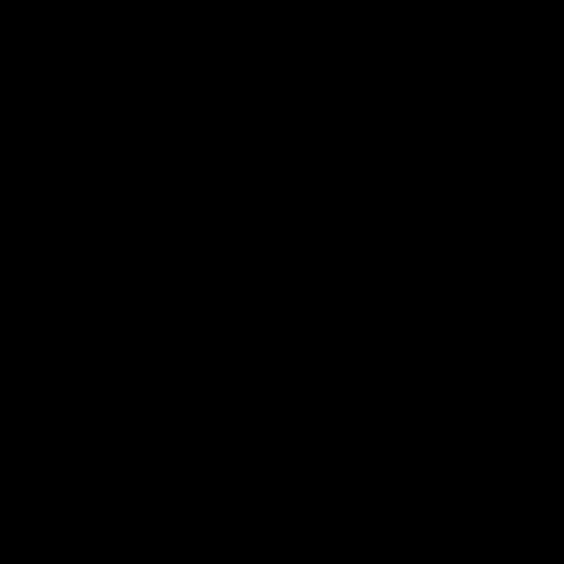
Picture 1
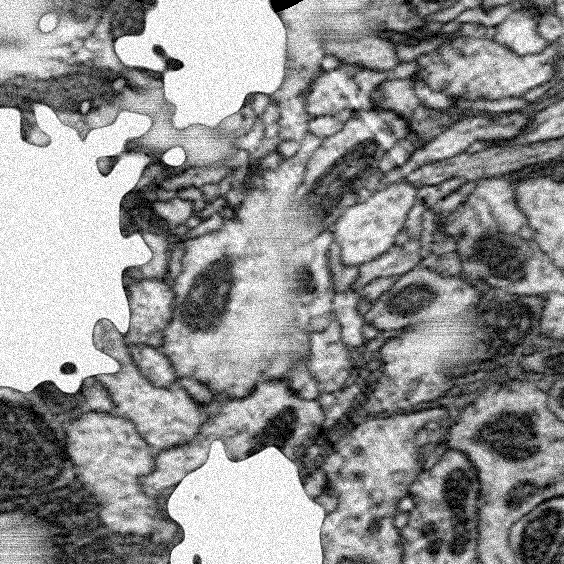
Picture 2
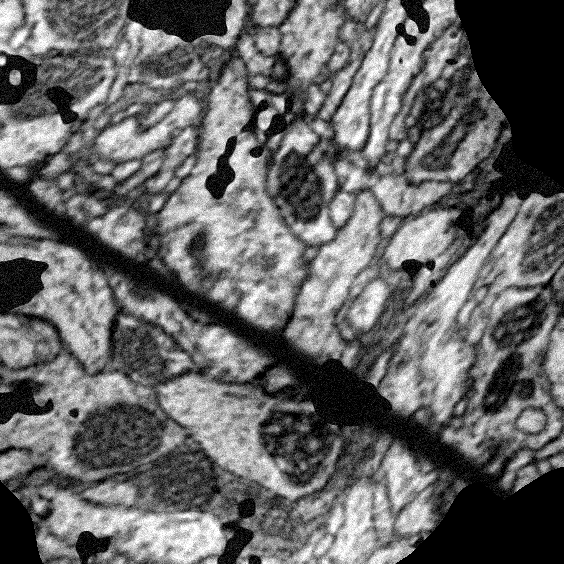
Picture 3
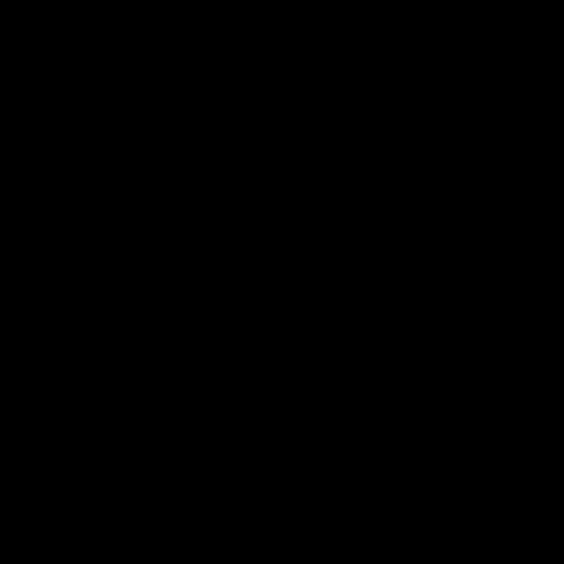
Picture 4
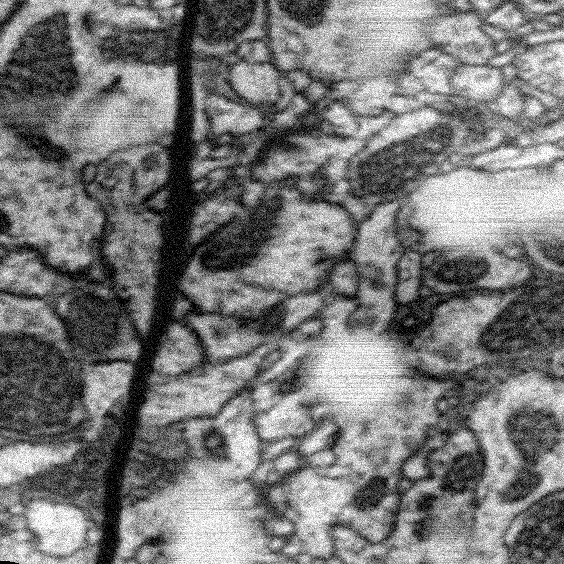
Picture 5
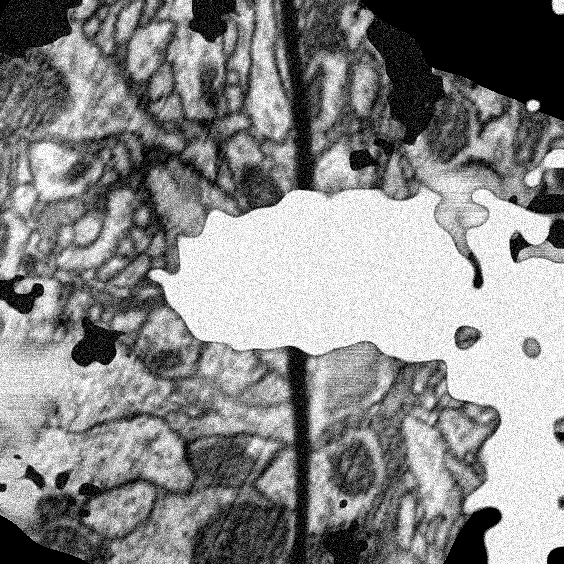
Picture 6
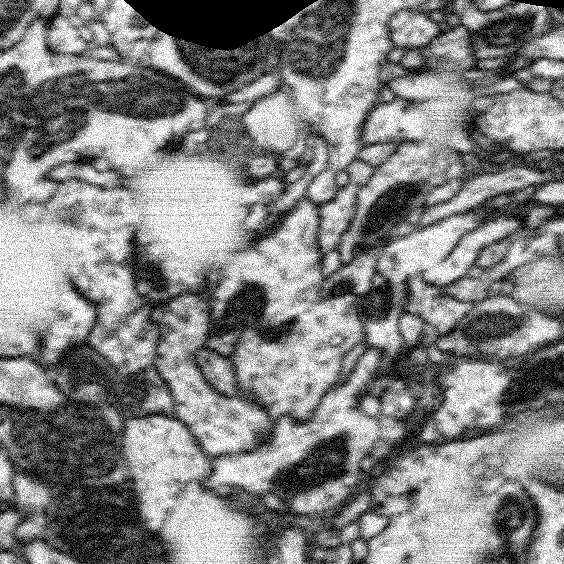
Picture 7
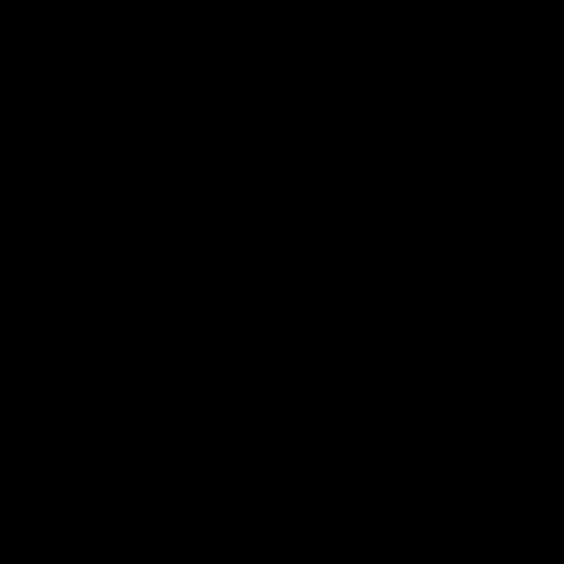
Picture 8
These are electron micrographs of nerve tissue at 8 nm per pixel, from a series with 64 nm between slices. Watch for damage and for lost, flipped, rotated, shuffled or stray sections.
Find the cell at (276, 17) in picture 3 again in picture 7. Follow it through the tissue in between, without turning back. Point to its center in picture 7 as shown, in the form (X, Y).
(400, 121)

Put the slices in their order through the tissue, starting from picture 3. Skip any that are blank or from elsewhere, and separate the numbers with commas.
3, 6, 7, 2, 5

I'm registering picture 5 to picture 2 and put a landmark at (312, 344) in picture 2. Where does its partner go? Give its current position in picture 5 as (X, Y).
(361, 295)

